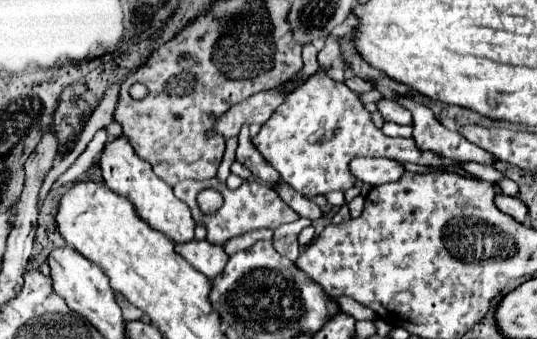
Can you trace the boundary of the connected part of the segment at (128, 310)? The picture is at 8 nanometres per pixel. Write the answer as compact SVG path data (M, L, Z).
M116 293L116 301L118 301L118 305L122 307L122 315L124 315L126 321L136 321L136 319L142 317L142 311L140 311L138 307L130 305L122 293Z

